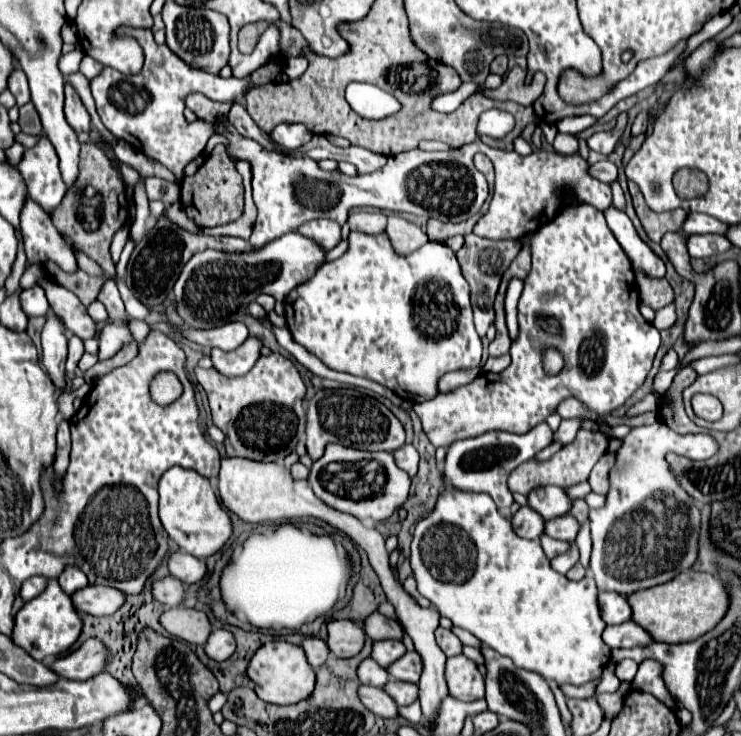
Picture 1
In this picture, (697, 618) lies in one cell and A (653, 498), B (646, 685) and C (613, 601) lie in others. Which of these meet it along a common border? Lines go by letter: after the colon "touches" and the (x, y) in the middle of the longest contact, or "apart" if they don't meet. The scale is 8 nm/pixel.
A: touches (659, 584)
B: apart
C: touches (630, 608)

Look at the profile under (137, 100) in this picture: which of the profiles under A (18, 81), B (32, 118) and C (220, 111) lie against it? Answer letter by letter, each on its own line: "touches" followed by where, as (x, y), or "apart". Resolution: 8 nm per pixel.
A: apart
B: apart
C: touches (207, 97)

